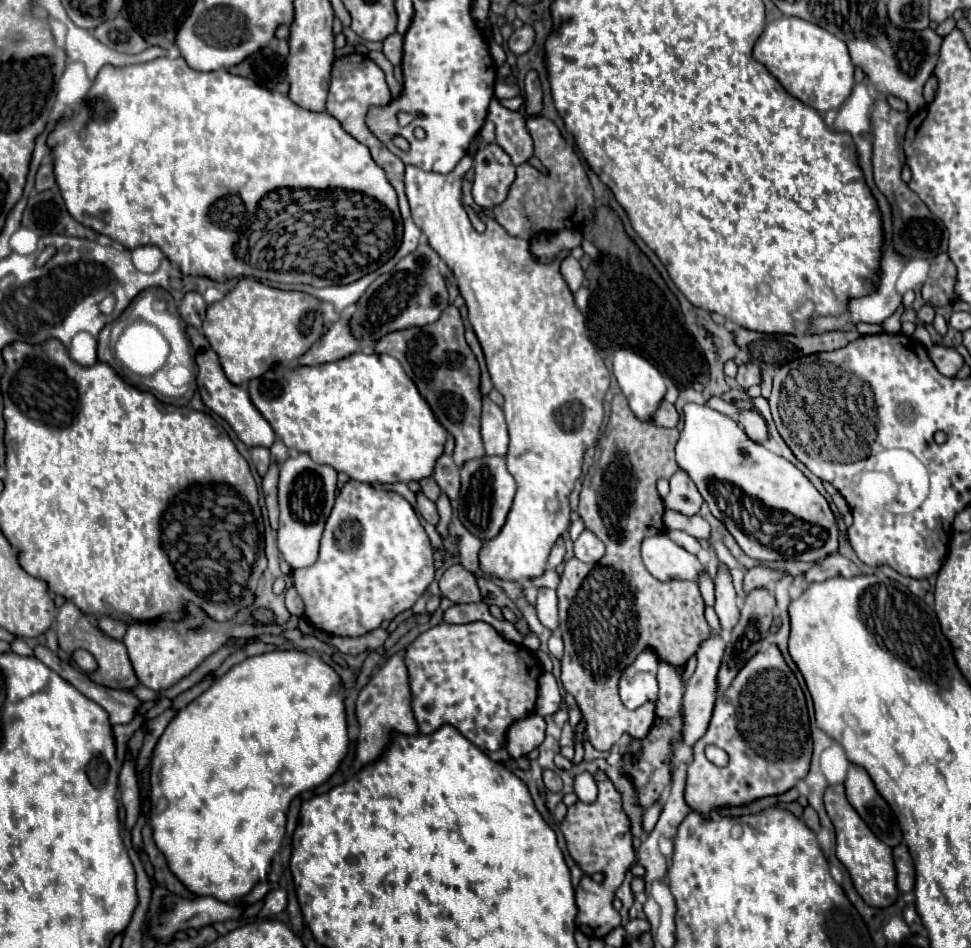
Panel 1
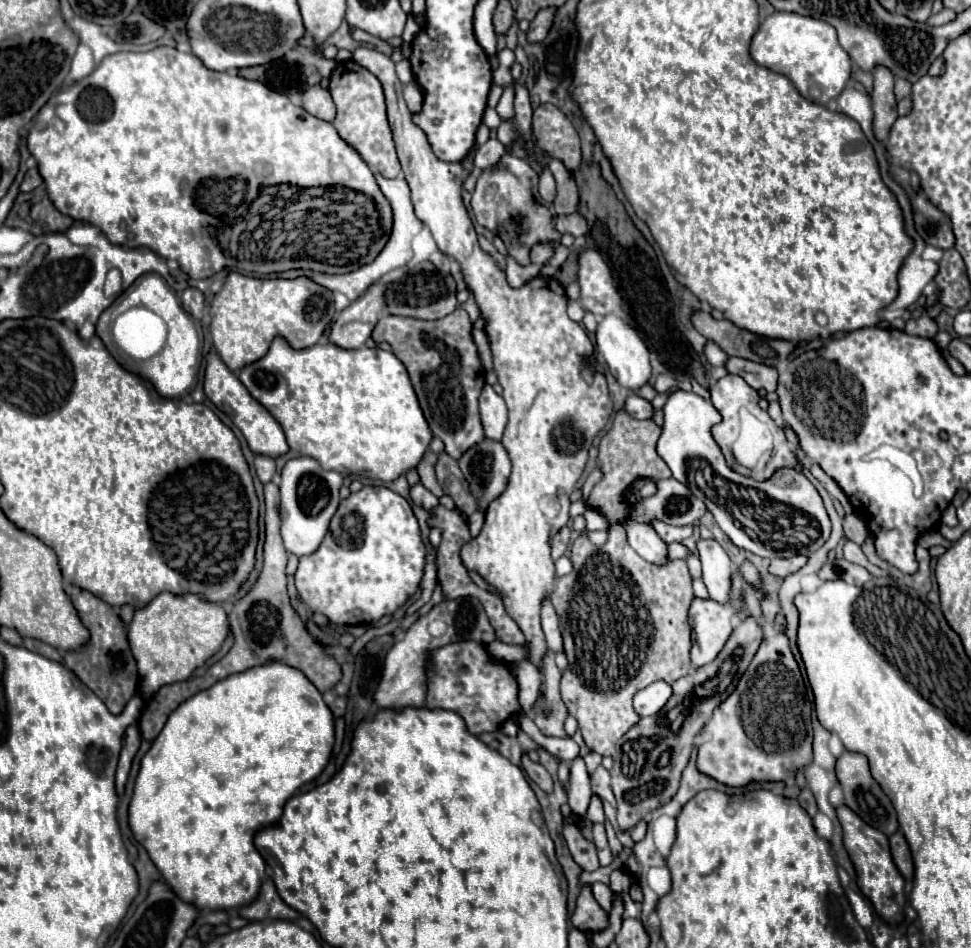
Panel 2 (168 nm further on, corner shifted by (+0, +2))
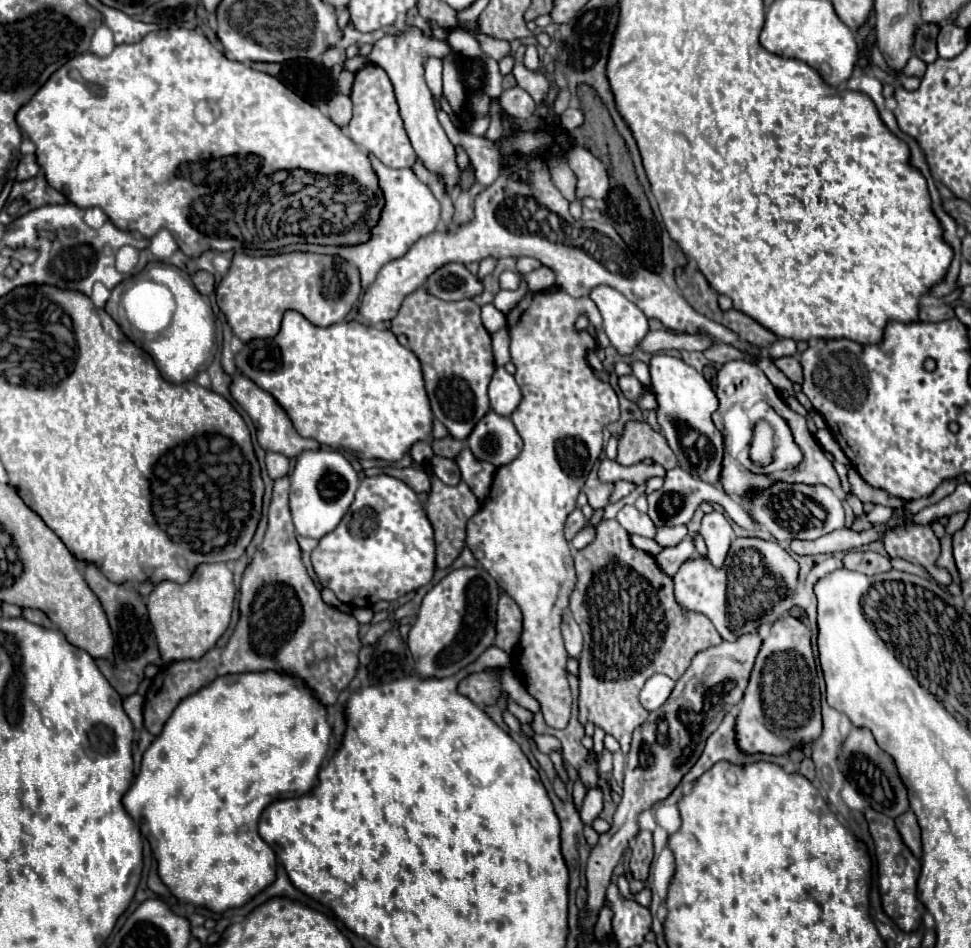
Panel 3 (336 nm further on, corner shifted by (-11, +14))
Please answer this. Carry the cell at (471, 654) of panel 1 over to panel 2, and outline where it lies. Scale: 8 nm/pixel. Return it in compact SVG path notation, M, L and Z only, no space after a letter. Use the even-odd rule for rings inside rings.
M460 642L460 644L448 644L438 650L430 652L430 664L428 664L428 696L426 696L428 708L444 708L460 714L466 722L466 728L472 734L482 732L494 732L498 730L516 710L520 710L518 704L518 686L516 680L506 664L494 662L486 648L478 642Z

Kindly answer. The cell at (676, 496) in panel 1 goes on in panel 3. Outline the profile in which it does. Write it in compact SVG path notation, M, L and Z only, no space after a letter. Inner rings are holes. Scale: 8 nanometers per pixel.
M683 468L667 470L667 474L665 474L665 484L663 484L659 490L651 492L651 494L647 496L647 500L649 500L649 512L647 512L647 514L651 516L651 520L655 522L657 528L661 528L661 526L687 524L687 522L693 518L695 510L697 510L703 502L721 504L721 506L725 508L725 512L729 514L729 518L731 518L735 524L739 524L741 528L753 528L753 526L755 526L755 524L751 522L751 516L743 510L743 506L741 506L737 500L733 500L731 496L727 496L721 488L711 486L711 484L703 482L701 478L695 478L695 476L687 474Z

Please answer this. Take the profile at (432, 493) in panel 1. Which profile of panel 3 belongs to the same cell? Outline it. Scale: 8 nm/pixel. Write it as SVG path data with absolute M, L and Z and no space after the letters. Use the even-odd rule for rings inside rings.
M447 436L447 438L441 438L441 440L433 440L431 442L431 448L433 448L433 454L435 456L455 458L459 454L459 450L463 448L463 442L455 442L455 438Z

